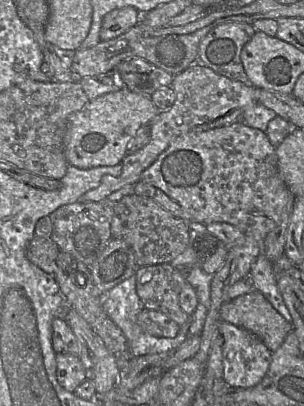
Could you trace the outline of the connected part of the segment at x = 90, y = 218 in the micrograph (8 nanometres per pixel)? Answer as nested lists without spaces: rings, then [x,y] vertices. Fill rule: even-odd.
[[[76,202],[62,206],[47,216],[40,218],[35,226],[35,237],[50,238],[63,253],[67,253],[77,263],[76,272],[85,275],[85,282],[79,294],[87,300],[87,320],[95,333],[112,350],[112,338],[106,333],[111,321],[99,306],[99,297],[133,276],[136,265],[127,244],[111,238],[111,215],[105,202]]]

